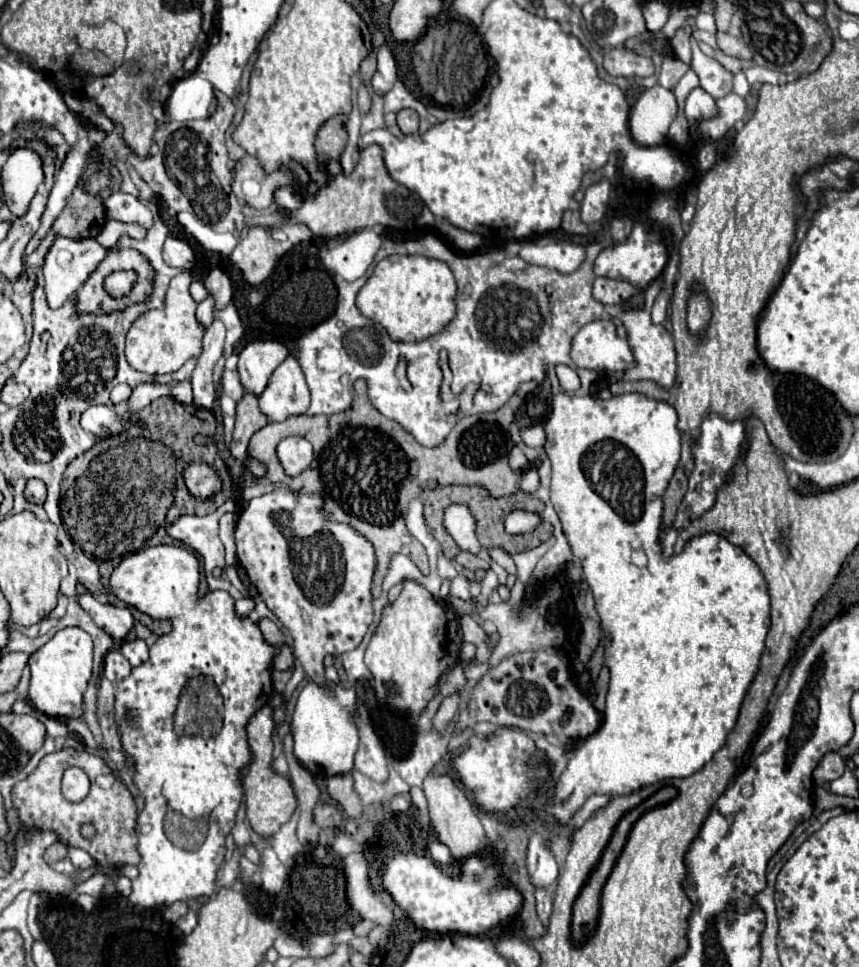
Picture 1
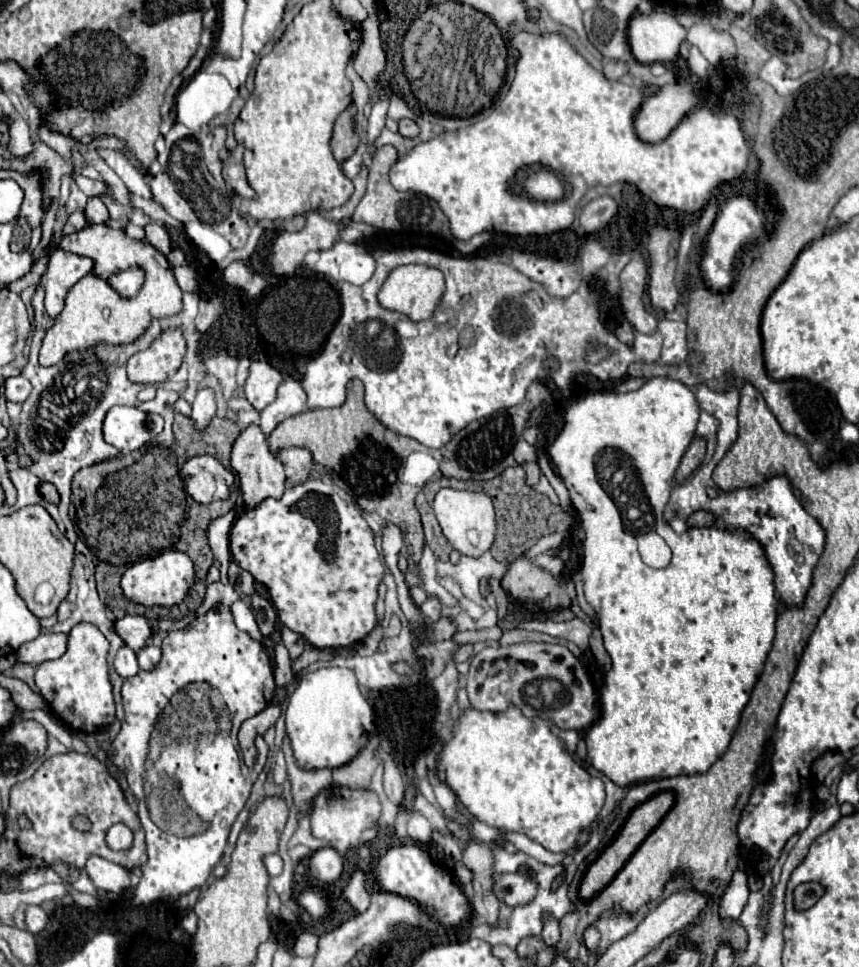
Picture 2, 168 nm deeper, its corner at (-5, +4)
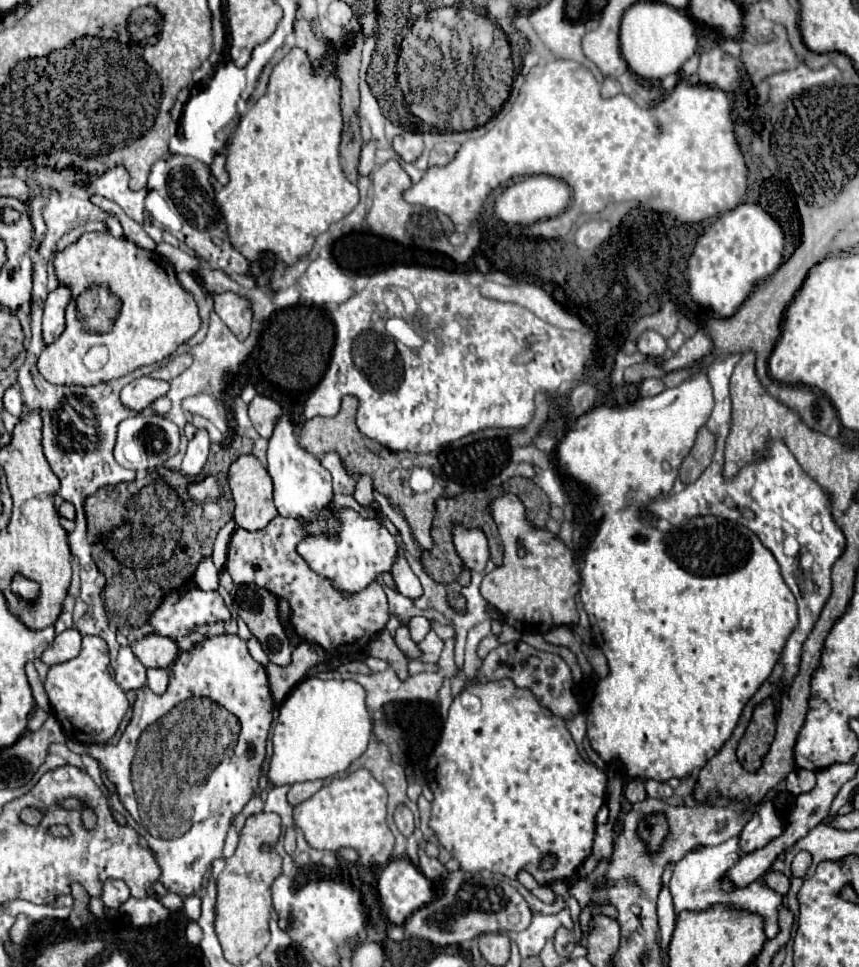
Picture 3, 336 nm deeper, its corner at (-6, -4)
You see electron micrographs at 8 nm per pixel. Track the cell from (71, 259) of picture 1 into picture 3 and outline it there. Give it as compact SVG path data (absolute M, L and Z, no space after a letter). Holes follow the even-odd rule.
M57 286L45 302L45 314L43 314L43 342L51 344L55 342L61 332L65 330L65 308L71 298L71 290L65 286Z

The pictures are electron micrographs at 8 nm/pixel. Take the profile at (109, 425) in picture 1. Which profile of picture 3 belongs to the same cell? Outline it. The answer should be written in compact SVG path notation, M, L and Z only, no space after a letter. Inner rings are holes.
M137 414L131 416L127 420L123 420L119 424L119 432L117 432L117 444L115 444L115 460L129 470L153 470L163 466L169 458L173 458L179 450L179 442L181 442L181 434L179 428L163 418L163 416L155 416L155 414Z

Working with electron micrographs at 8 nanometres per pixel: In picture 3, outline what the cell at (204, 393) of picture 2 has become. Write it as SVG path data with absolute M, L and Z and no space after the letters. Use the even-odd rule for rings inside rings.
M199 430L195 434L195 438L189 440L189 446L187 446L187 452L185 452L179 472L185 476L191 476L191 478L199 476L201 468L207 460L207 454L209 454L209 436L207 436L207 432Z

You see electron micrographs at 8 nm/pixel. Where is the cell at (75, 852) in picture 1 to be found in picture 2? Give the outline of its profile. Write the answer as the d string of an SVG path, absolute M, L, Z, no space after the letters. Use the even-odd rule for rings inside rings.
M90 856L86 860L84 868L94 882L98 890L110 890L110 892L126 892L130 890L130 872L122 868L120 864L108 862L100 856Z

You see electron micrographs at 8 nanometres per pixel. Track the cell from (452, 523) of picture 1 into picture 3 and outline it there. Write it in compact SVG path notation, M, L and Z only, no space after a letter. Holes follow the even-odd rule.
M455 526L453 542L455 542L457 554L461 556L461 560L469 570L475 570L475 572L485 570L485 564L489 560L489 546L481 530L467 530L463 526Z

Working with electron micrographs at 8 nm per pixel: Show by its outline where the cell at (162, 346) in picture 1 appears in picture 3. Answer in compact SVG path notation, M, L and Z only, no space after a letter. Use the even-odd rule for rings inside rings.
M149 376L137 378L135 382L127 384L121 390L121 404L129 410L141 412L149 408L157 398L165 396L169 390L169 384L163 380L151 380Z

